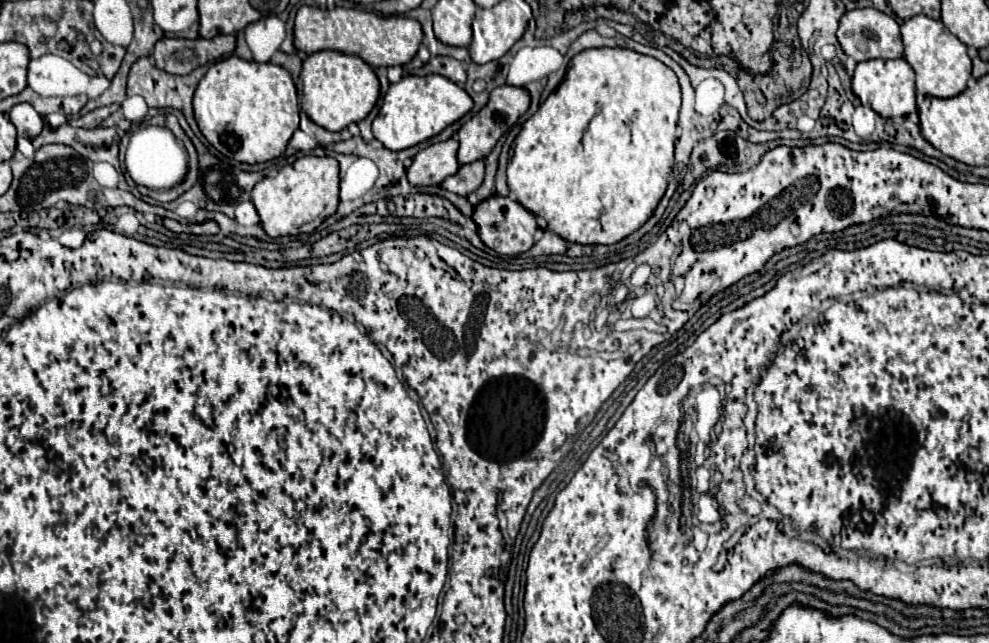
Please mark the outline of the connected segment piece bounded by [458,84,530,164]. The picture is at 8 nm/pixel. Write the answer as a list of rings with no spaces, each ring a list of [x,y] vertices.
[[[498,86],[490,92],[490,100],[488,104],[478,112],[474,114],[458,132],[460,136],[460,150],[458,150],[458,162],[460,164],[470,164],[474,160],[482,160],[486,158],[492,148],[496,146],[496,142],[500,140],[500,136],[512,128],[516,124],[516,120],[528,110],[530,106],[530,94],[526,88],[518,88],[518,86]]]

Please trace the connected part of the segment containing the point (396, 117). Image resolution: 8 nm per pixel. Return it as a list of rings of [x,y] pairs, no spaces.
[[[440,74],[406,76],[398,84],[390,84],[384,104],[372,124],[372,132],[388,150],[404,150],[440,134],[446,126],[470,112],[472,106],[474,102],[468,92]]]

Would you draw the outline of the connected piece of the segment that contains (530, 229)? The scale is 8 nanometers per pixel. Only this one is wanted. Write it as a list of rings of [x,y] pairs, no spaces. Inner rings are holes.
[[[490,196],[488,200],[484,200],[484,202],[480,202],[476,206],[472,218],[478,224],[478,234],[480,234],[482,242],[488,248],[496,250],[498,254],[516,256],[516,254],[528,252],[534,246],[534,234],[538,230],[536,216],[532,212],[528,212],[526,208],[522,208],[522,204],[518,204],[510,196],[506,196],[506,198]]]

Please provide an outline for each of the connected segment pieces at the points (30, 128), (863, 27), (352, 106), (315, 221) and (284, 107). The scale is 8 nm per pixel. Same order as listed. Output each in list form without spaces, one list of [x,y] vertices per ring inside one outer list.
[[[16,104],[10,112],[8,112],[12,124],[18,130],[18,136],[24,136],[28,140],[36,138],[42,128],[44,128],[44,118],[30,106],[30,104]]]
[[[858,8],[846,12],[838,24],[836,38],[840,42],[840,48],[856,62],[872,60],[872,58],[902,58],[904,54],[898,22],[874,8]]]
[[[334,50],[310,54],[302,64],[300,78],[304,82],[302,110],[312,122],[330,132],[340,132],[348,124],[364,120],[380,96],[380,82],[372,66],[358,56],[348,56]]]
[[[302,156],[284,166],[276,176],[262,178],[252,190],[252,202],[268,236],[314,232],[338,208],[338,162],[332,156]]]
[[[238,56],[218,60],[208,68],[194,94],[194,114],[200,132],[220,154],[246,164],[278,158],[300,122],[290,74],[282,66],[246,62]]]

